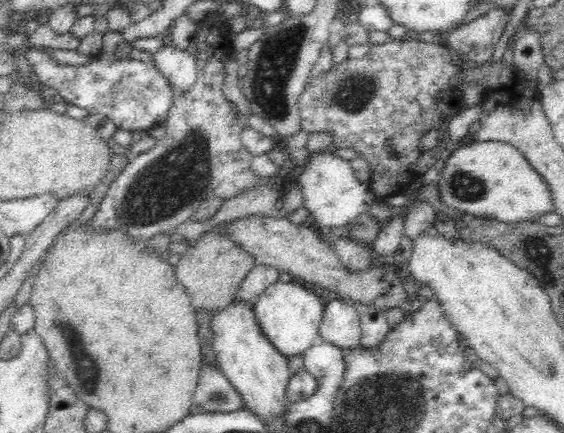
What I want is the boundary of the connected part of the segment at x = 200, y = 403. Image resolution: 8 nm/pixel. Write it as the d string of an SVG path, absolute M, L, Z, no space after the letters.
M201 359L201 369L197 381L197 389L193 395L193 409L195 411L229 413L245 408L241 396L233 389L230 381L223 375L218 364L211 365Z

